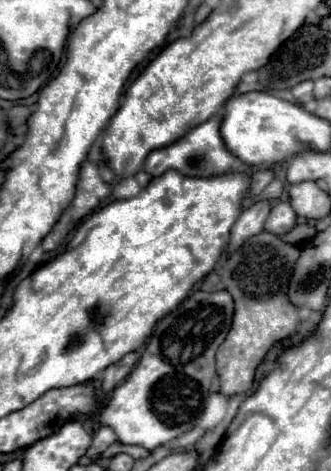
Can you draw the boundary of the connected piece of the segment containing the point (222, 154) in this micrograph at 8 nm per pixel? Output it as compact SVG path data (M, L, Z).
M217 115L217 117L201 123L199 127L191 129L185 137L181 137L173 145L163 147L159 151L157 149L151 151L143 165L143 171L147 171L153 177L159 177L167 169L177 169L183 175L193 175L193 177L211 177L211 175L221 175L221 173L229 171L235 157L225 149L225 143L219 135L219 123L221 123L221 117Z

